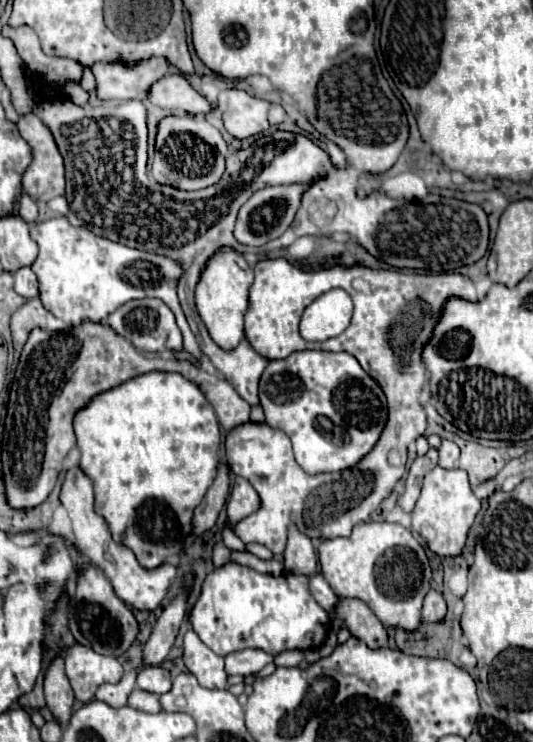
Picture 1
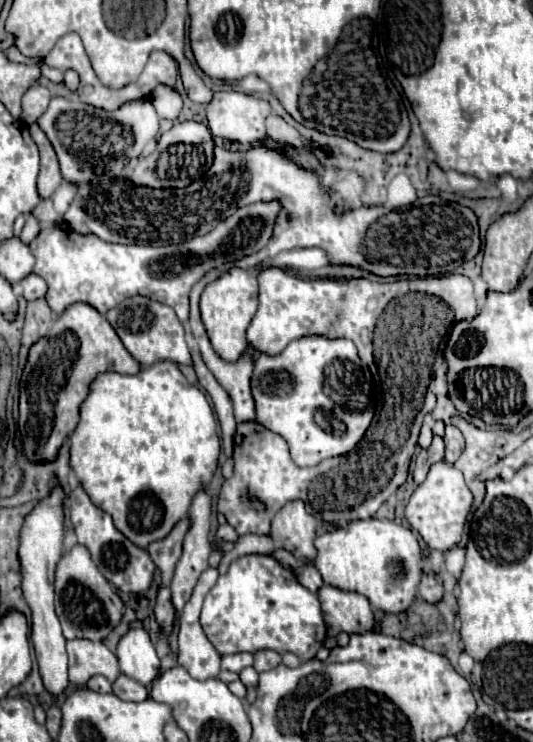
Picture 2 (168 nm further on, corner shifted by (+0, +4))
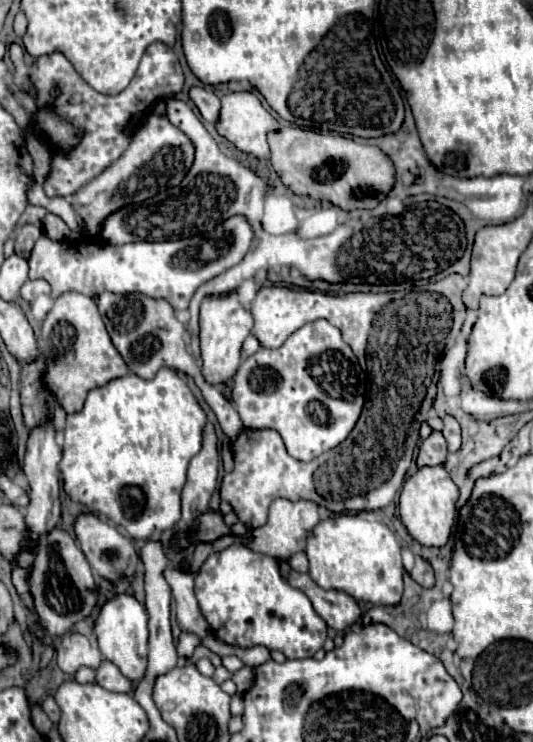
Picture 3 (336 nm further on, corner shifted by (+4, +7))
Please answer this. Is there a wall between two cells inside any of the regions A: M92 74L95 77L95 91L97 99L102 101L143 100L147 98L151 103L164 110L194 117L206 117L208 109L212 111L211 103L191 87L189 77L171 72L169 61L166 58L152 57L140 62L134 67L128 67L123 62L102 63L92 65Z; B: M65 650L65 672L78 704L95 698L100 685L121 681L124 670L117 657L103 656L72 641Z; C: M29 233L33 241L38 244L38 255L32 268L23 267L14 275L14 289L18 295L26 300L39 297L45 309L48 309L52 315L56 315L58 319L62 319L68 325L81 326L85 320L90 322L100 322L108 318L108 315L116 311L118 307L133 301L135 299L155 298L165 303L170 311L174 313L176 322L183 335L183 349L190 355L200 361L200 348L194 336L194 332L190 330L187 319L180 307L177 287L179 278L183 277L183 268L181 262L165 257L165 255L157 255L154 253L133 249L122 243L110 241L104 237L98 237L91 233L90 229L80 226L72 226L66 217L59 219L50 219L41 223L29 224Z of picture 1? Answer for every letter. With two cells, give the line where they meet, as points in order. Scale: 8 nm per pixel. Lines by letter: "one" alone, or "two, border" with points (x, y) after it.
A: two, border (170, 73), (165, 74), (149, 87), (147, 97)
B: one
C: two, border (31, 268), (37, 280), (39, 296)

